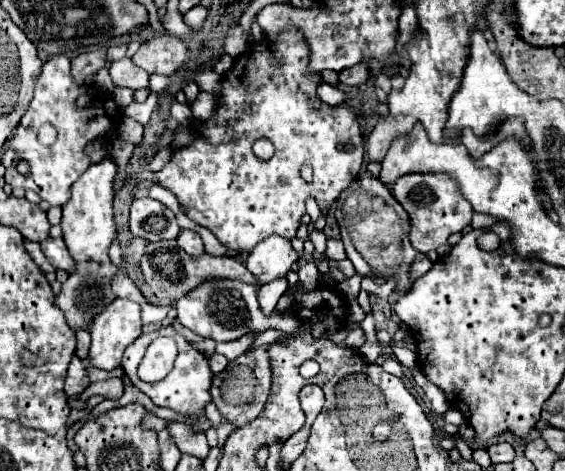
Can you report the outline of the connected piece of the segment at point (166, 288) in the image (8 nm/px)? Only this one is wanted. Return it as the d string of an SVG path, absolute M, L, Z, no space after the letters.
M176 241L148 243L146 253L142 257L142 273L144 273L146 283L152 287L152 291L160 299L168 299L168 301L178 301L178 297L184 297L186 293L190 293L190 289L196 289L198 285L202 285L206 281L214 281L214 279L232 279L232 281L242 281L242 283L256 283L254 275L236 257L214 257L210 253L204 253L200 257L178 255Z

